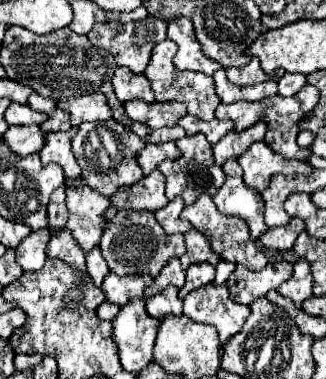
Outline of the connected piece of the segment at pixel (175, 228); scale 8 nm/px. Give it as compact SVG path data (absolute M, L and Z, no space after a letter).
M175 197L173 201L169 201L163 209L159 209L155 213L159 225L165 229L165 233L173 235L173 233L187 233L193 225L189 221L183 221L179 215L183 211L183 199L181 197Z

